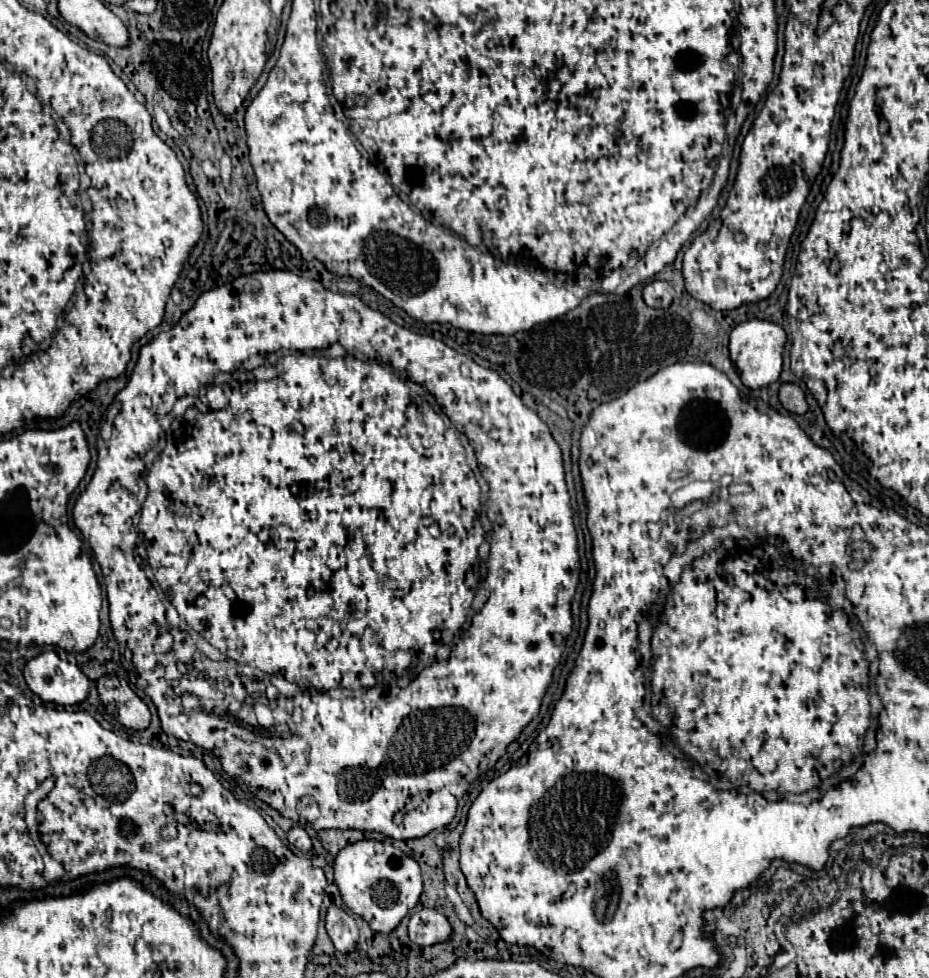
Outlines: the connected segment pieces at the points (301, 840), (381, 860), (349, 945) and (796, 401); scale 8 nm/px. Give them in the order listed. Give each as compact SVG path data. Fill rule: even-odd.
M293 827L289 833L287 833L287 839L293 847L297 847L299 851L307 853L311 849L311 839L307 835L307 831L303 827Z
M365 839L351 843L339 851L333 869L343 903L379 933L391 933L417 905L423 893L423 877L417 861L393 847L389 841Z
M331 905L327 911L327 933L331 937L331 941L335 943L335 949L341 953L351 953L357 949L357 939L359 939L359 927L353 919L353 915L349 915L347 911L343 911L341 907Z
M783 383L783 385L781 385L781 389L779 389L779 401L781 401L781 405L783 405L787 411L791 411L791 413L795 413L795 415L803 415L803 413L807 411L805 395L803 395L803 391L801 391L797 385L793 385L793 383Z

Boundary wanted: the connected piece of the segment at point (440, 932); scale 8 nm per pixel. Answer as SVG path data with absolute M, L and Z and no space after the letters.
M421 909L409 919L409 939L417 945L435 945L451 937L453 927L439 909Z

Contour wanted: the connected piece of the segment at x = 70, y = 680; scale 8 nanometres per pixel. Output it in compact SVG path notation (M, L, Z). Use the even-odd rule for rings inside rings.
M45 651L29 659L23 667L29 689L47 703L75 705L89 693L85 673L71 661L61 659L55 651Z

